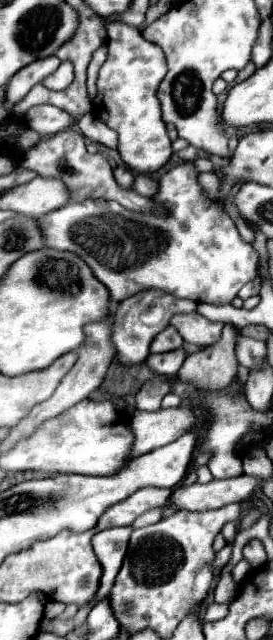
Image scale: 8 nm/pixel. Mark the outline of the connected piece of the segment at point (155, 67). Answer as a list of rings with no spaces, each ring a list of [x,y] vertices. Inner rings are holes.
[[[112,20],[108,26],[108,60],[98,74],[98,94],[92,102],[92,114],[106,126],[118,132],[118,152],[122,162],[140,174],[152,174],[160,170],[170,154],[170,138],[162,122],[158,104],[158,84],[166,76],[166,58],[162,48],[142,38],[140,30],[120,20]]]

